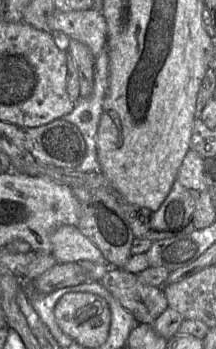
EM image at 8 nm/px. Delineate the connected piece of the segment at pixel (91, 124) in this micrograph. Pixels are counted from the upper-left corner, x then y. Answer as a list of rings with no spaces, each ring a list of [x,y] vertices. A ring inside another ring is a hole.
[[[108,45],[95,60],[94,88],[88,98],[79,98],[73,110],[62,120],[75,125],[83,136],[86,153],[78,169],[81,172],[101,172],[97,156],[97,133],[108,86],[109,55]]]

